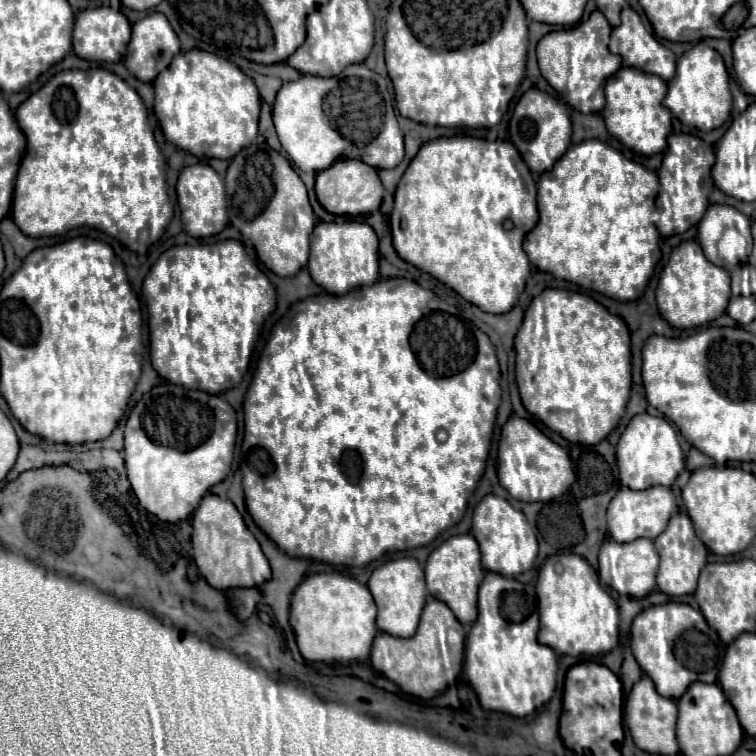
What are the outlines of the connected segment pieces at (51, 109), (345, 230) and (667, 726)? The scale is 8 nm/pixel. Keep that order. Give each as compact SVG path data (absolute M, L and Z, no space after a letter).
M104 69L60 71L20 103L16 121L28 139L28 155L16 177L12 219L24 235L62 235L74 227L88 225L112 235L134 253L146 253L160 239L172 219L172 205L166 193L166 161L148 125L144 101L124 79Z
M358 221L318 223L312 233L308 269L314 283L334 295L344 295L354 287L372 285L378 279L378 237L374 229Z
M642 675L642 679L632 687L626 709L624 709L624 721L630 729L630 735L634 743L648 753L654 755L676 755L678 753L678 741L676 738L676 722L678 709L674 699L660 697L656 693L656 687L652 685L652 679L648 675Z

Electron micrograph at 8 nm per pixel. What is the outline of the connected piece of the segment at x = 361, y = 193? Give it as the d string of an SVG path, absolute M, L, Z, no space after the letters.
M340 159L334 161L328 169L316 173L316 195L320 205L334 215L368 215L376 211L384 197L384 187L378 179L378 169L366 165L360 159Z

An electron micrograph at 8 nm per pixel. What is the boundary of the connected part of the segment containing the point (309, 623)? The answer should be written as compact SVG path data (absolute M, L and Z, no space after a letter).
M342 573L308 575L292 595L290 623L300 653L308 661L366 661L376 629L376 603L368 587Z

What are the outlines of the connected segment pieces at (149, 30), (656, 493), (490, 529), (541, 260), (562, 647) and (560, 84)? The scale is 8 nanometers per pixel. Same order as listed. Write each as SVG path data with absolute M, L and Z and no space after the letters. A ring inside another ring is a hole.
M150 13L132 25L132 39L130 39L124 63L132 75L136 75L140 81L150 83L156 79L160 71L164 71L170 65L172 57L178 51L180 51L180 39L174 33L174 29L170 27L168 19L162 13Z
M656 485L652 489L644 489L644 491L634 491L628 487L622 487L616 497L612 499L612 505L608 505L608 531L610 537L618 543L628 543L634 541L638 537L646 537L646 539L656 539L668 525L668 519L672 517L676 509L674 503L674 495L668 487Z
M486 495L474 509L472 529L470 533L476 537L482 551L482 565L486 571L496 571L506 577L520 575L532 569L534 559L538 555L536 533L526 521L524 513L514 509L506 499L498 495Z
M588 139L572 145L556 165L538 181L538 225L526 233L524 251L532 265L558 279L572 281L584 289L604 293L618 301L634 301L642 295L656 261L660 259L660 233L652 223L658 177L640 163L628 161L610 145Z
M556 553L540 567L536 581L540 643L564 655L600 655L618 645L618 605L600 585L594 569L576 553Z
M592 11L588 21L570 27L560 29L544 35L538 41L536 53L542 77L556 89L556 93L574 109L582 113L598 113L604 107L604 81L620 69L622 61L620 57L612 55L608 51L608 39L610 39L610 25L606 17L600 11ZM600 29L602 29L602 41L600 41Z

